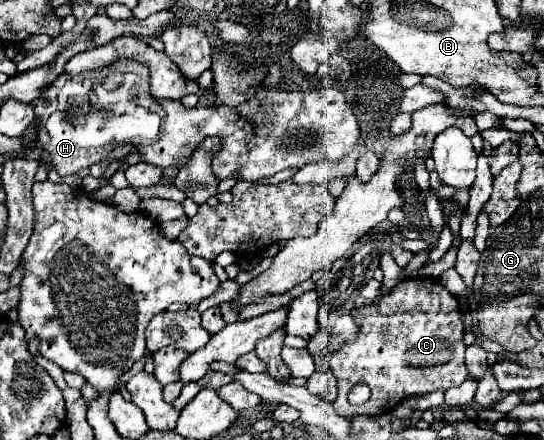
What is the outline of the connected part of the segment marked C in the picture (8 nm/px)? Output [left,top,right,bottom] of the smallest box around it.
[332,277,468,419]

